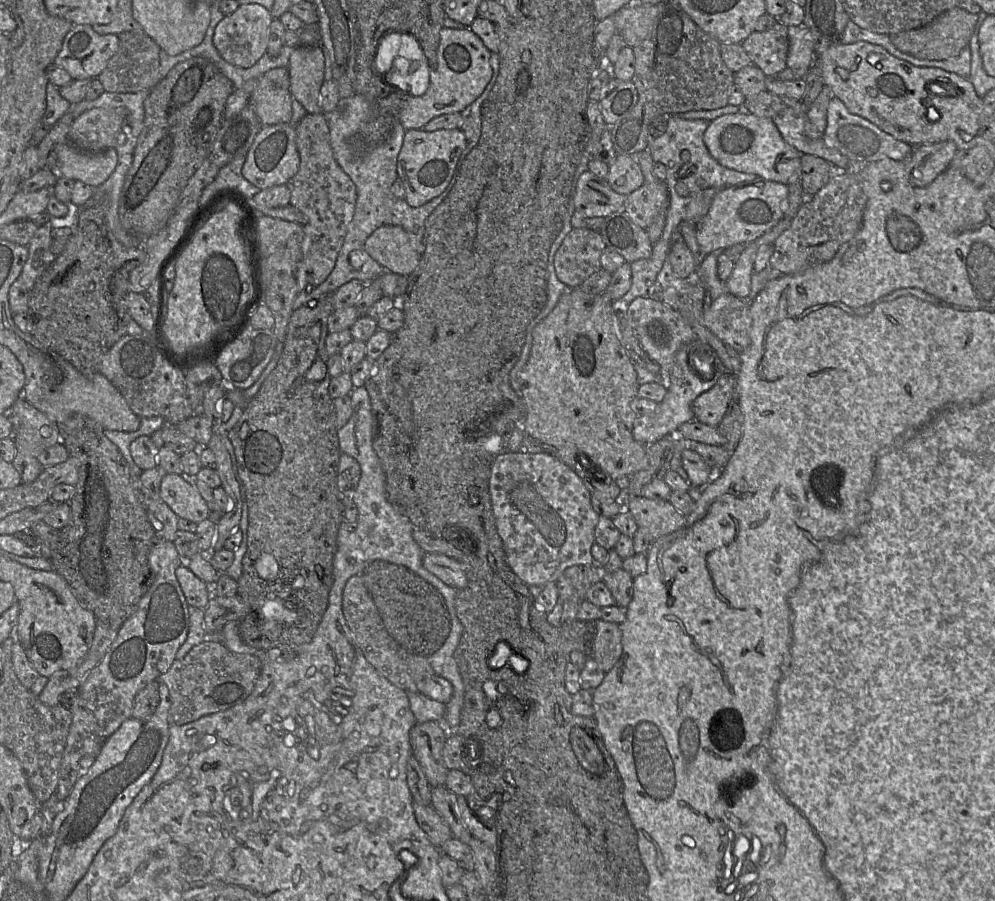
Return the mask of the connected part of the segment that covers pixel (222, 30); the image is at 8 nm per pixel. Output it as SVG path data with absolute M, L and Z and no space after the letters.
M260 4L240 5L233 13L225 15L217 24L213 34L213 45L229 64L250 68L267 53L272 19L270 12Z

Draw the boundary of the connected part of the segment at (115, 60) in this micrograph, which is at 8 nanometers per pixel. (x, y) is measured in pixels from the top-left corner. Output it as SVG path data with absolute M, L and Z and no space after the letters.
M127 31L117 35L119 47L117 52L109 59L106 67L97 77L104 91L115 93L134 93L151 90L160 79L160 52L158 44L147 34Z

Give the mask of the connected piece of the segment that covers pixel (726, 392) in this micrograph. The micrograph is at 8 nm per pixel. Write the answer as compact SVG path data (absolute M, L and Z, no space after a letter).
M725 371L711 389L695 399L693 411L698 421L714 427L721 423L735 398L735 378Z

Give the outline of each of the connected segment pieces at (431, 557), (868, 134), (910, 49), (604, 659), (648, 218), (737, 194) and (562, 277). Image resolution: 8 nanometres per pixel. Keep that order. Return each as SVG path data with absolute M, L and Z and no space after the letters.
M425 553L423 565L429 572L457 591L464 589L468 584L465 566L446 555Z
M833 97L828 105L827 126L823 140L828 147L835 148L854 163L868 163L882 158L903 160L911 156L916 147L897 140L867 119L849 112L837 97Z
M961 8L949 9L927 25L920 28L889 35L892 44L901 52L924 60L945 60L957 56L969 46L978 21L978 15Z
M600 619L595 622L592 658L607 673L622 656L622 632L620 625Z
M664 181L645 183L626 196L623 211L642 229L669 206L669 192Z
M763 179L723 188L713 199L708 213L697 224L696 239L705 254L721 252L740 243L752 243L774 227L788 208L786 184Z
M587 227L572 228L553 257L558 279L569 288L580 287L586 279L602 269L600 258L605 247L603 238L598 232Z

